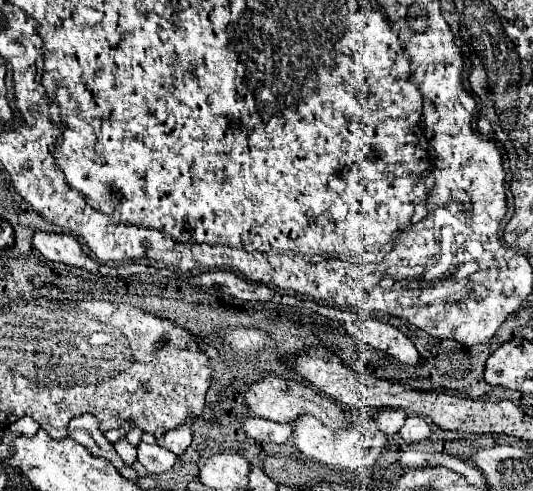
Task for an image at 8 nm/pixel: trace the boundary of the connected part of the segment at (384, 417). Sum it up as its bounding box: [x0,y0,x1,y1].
[378,411,406,435]

